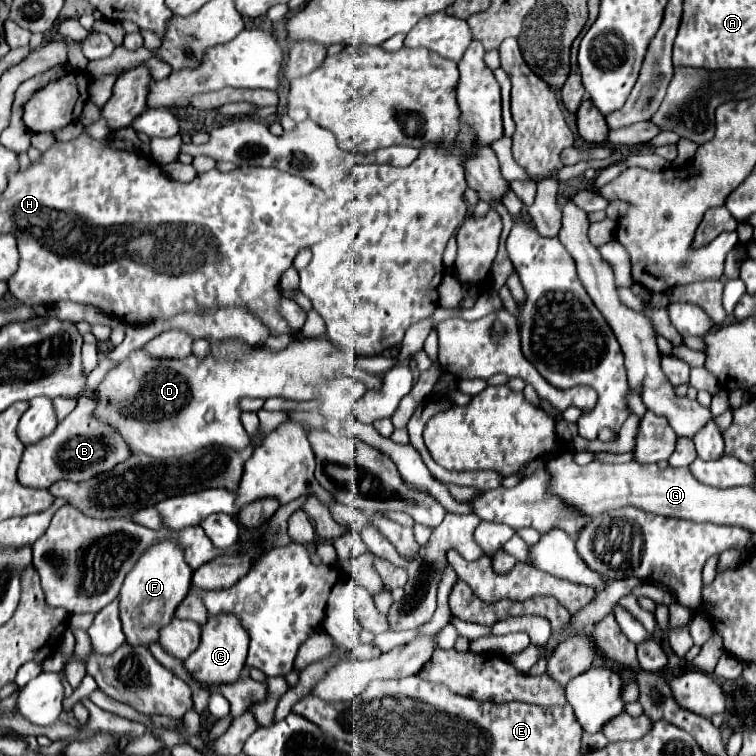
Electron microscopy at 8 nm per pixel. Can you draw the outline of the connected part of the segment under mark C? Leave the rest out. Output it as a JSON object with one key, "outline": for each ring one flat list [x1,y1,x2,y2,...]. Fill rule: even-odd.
{"outline":[[217,613,207,619,205,625,201,625,201,643,195,653,191,653,185,663,187,671,195,675,201,683,233,683,245,667,245,657,247,657,247,647,249,647,249,635,235,619,231,613]]}

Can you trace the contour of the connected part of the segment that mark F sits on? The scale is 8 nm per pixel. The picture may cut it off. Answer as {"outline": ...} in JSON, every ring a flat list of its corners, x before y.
{"outline":[[161,539,141,553,135,567,127,573,119,593,121,623,127,643,147,647,149,643,157,641,159,629,173,619,175,607,187,595,191,587,191,575,193,569,185,561,185,551,173,539]]}

